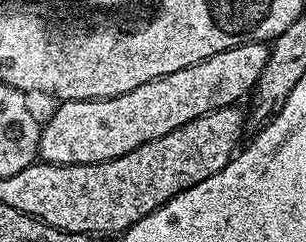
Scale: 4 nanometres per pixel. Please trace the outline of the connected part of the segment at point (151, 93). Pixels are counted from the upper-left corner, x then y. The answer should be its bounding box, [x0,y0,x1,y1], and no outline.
[38,42,269,166]

